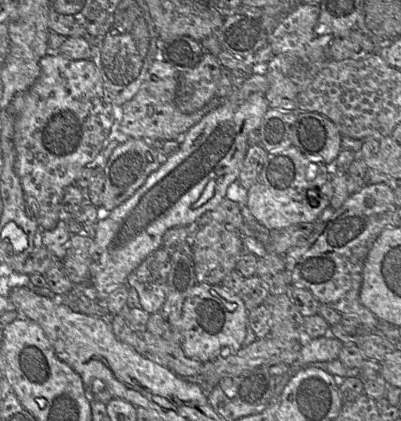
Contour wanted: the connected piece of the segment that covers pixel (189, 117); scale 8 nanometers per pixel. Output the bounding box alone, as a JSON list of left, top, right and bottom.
[118,86,225,142]

